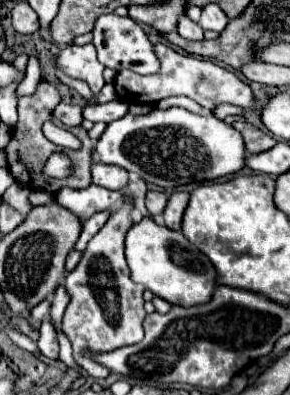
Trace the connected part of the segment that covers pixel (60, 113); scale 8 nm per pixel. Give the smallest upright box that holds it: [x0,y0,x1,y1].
[56,103,82,127]

